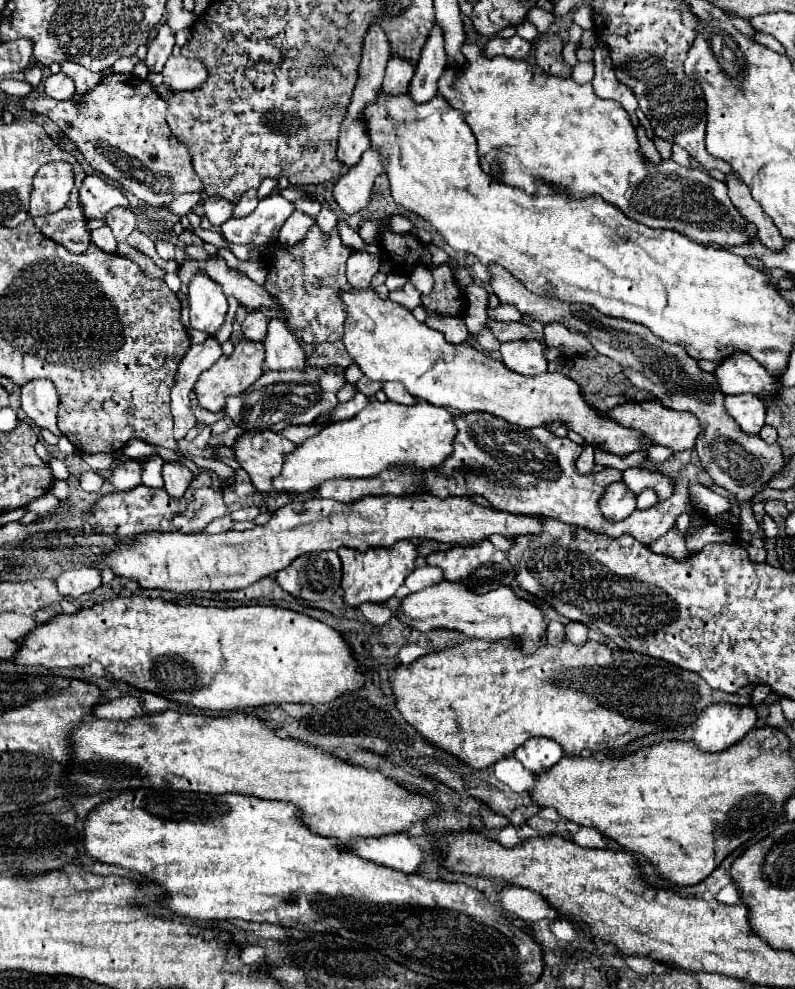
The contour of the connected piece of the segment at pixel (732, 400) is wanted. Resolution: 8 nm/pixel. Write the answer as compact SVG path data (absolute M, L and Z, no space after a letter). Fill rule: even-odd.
M738 394L726 396L726 410L740 424L746 434L758 434L764 426L766 406L754 394Z

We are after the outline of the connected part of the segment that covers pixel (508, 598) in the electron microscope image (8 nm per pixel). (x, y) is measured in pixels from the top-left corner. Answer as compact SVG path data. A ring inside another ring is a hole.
M442 580L434 586L428 586L426 590L408 594L402 600L396 614L404 624L420 632L432 632L444 628L444 630L462 632L468 638L484 638L484 640L520 638L522 640L520 646L524 654L532 654L534 650L546 644L544 612L532 602L514 596L510 586L500 586L498 590L486 594L474 594L472 590L466 590L462 582Z

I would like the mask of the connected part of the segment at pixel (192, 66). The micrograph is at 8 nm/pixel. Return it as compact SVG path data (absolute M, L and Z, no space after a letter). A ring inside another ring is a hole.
M170 56L162 70L164 84L172 90L192 90L200 86L208 74L200 60L190 60L184 56Z

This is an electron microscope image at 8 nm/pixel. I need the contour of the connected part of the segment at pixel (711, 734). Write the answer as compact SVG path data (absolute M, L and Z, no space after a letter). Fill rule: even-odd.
M714 704L694 722L692 742L706 752L722 752L756 728L756 722L758 714L752 706Z

